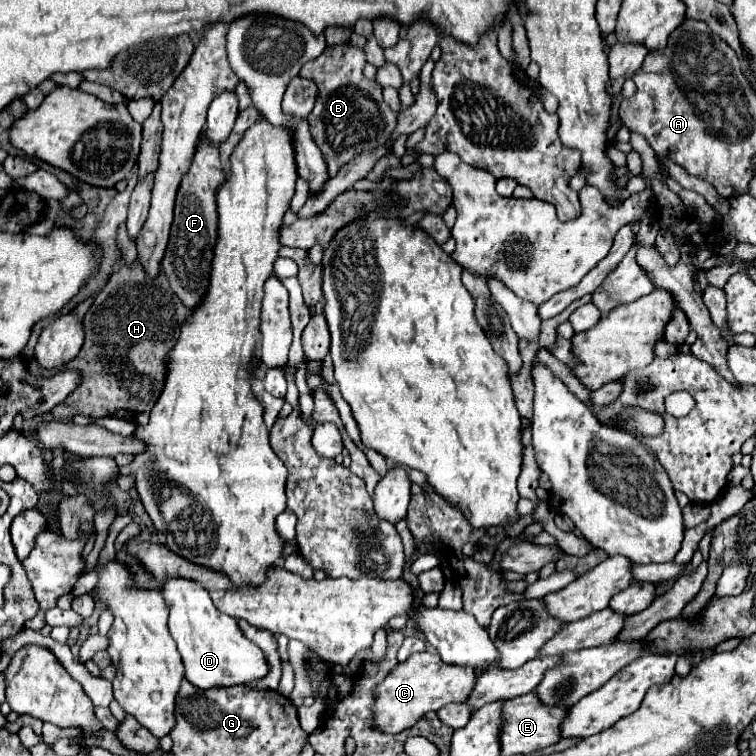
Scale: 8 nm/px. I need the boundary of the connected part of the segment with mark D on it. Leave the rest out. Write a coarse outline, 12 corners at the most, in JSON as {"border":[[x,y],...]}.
{"border":[[196,581],[162,587],[168,627],[198,689],[270,665]]}

